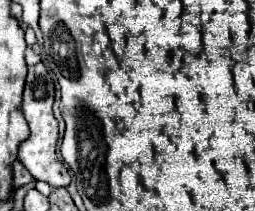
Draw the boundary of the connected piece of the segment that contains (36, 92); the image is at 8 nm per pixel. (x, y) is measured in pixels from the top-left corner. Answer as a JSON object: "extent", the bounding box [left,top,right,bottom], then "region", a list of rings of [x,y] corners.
{"extent":[17,62,71,188],"region":[[[39,62],[35,66],[29,66],[21,108],[23,108],[25,120],[31,128],[31,134],[27,140],[23,140],[23,144],[19,144],[17,158],[31,172],[31,176],[35,180],[45,180],[51,184],[51,188],[59,188],[59,186],[67,186],[71,182],[71,176],[69,176],[67,166],[57,158],[59,128],[58,122],[53,116],[53,110],[51,110],[53,96],[55,96],[55,86],[53,86],[53,78],[51,78],[49,70],[45,68],[45,64]]]}

